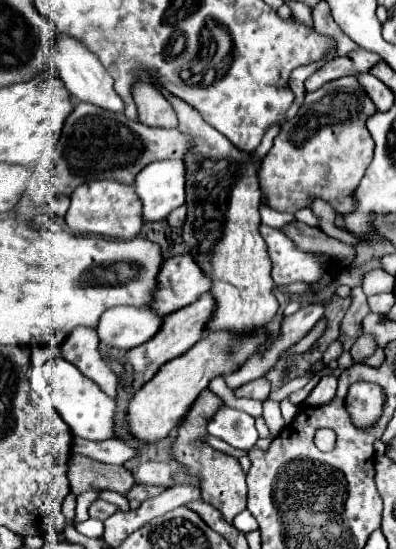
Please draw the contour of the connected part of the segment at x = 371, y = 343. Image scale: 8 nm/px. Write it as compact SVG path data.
M362 333L362 335L356 339L356 343L352 345L352 349L350 349L350 355L352 355L352 359L354 359L354 361L360 361L360 359L366 359L366 357L370 357L370 355L376 351L376 347L378 347L376 339L374 339L372 335L366 335L366 333Z

